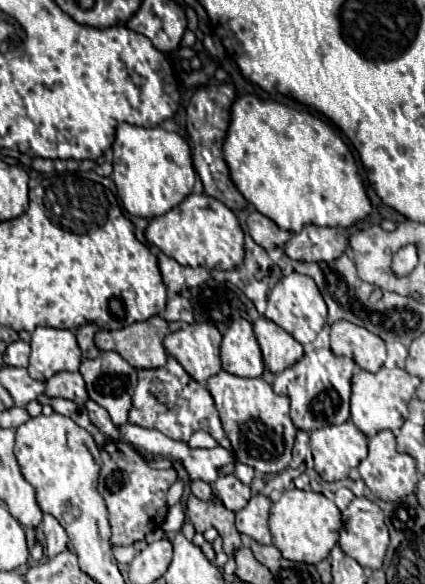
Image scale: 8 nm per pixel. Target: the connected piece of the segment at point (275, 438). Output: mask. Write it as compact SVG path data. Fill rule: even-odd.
M226 371L212 375L206 381L206 387L216 401L216 409L232 443L236 461L266 475L284 471L290 465L294 435L298 431L288 417L288 397L276 395L262 377L244 379Z

